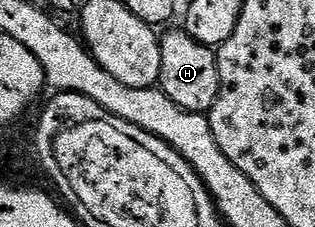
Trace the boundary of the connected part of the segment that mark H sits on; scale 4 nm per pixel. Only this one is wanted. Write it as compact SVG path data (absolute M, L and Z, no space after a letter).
M169 28L160 35L161 39L161 81L159 88L179 108L187 112L208 115L219 96L221 81L217 56L212 46L199 44L184 28Z

